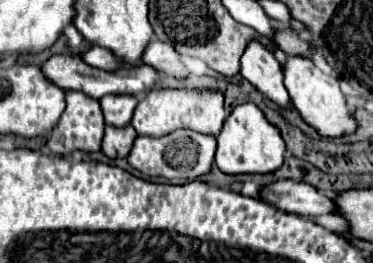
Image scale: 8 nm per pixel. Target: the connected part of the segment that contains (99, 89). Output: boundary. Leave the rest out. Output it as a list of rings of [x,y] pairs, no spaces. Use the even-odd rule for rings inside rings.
[[[51,55],[43,65],[41,71],[45,75],[45,79],[57,87],[61,87],[63,91],[81,91],[93,99],[101,99],[103,95],[141,95],[145,91],[149,91],[155,81],[159,79],[159,73],[155,73],[155,69],[151,69],[149,65],[137,65],[135,69],[127,69],[127,67],[119,67],[115,71],[101,71],[101,69],[91,69],[89,65],[83,65],[83,61],[79,61],[77,55]]]

